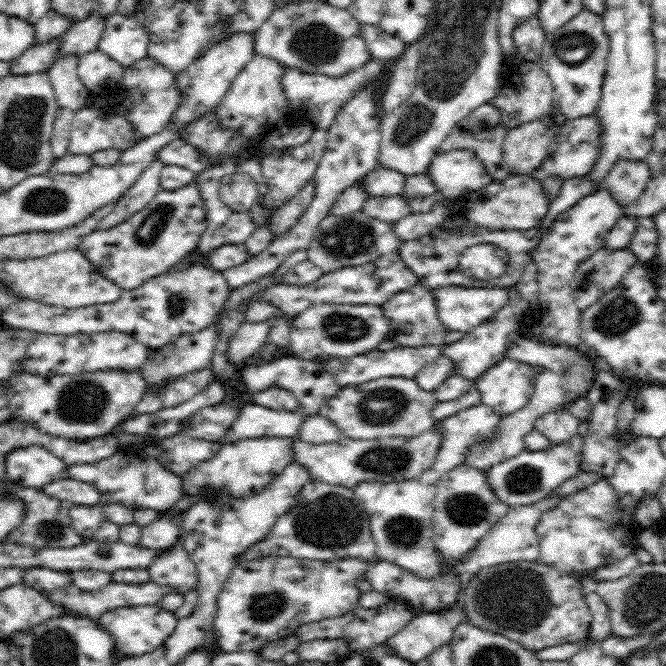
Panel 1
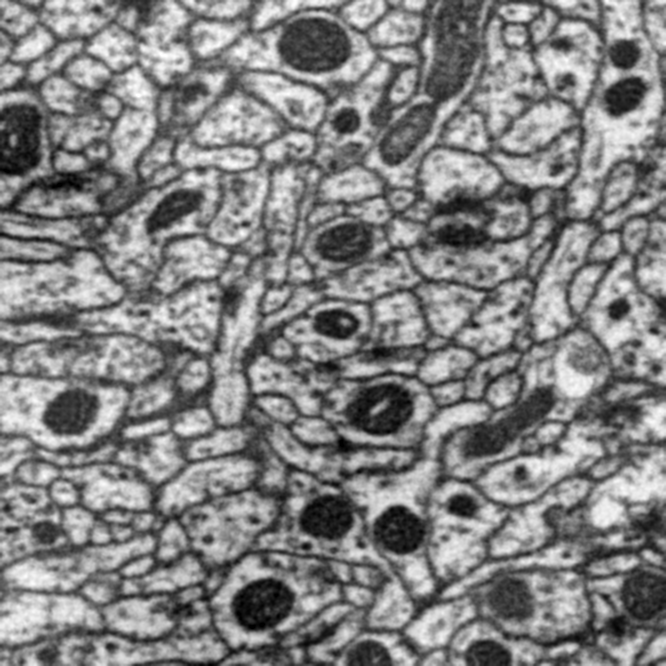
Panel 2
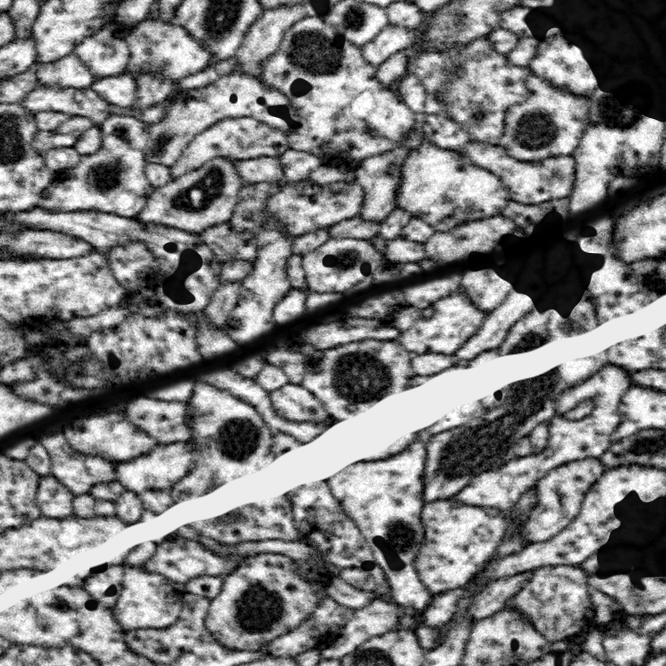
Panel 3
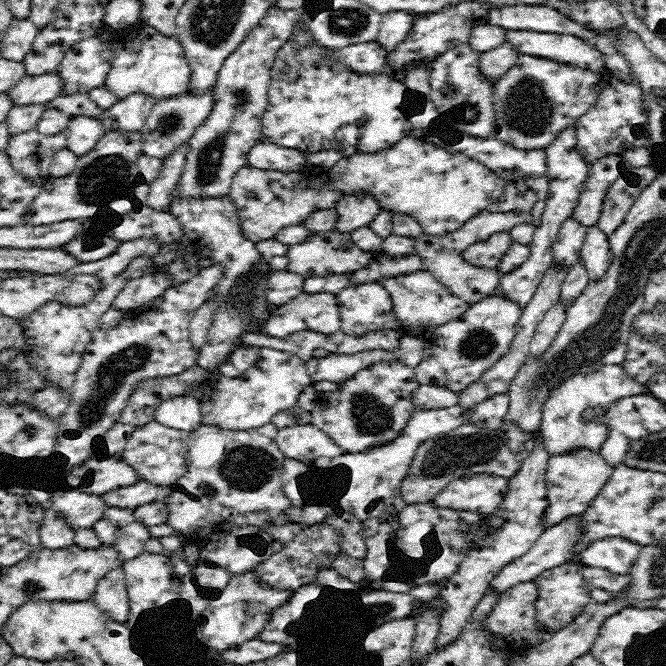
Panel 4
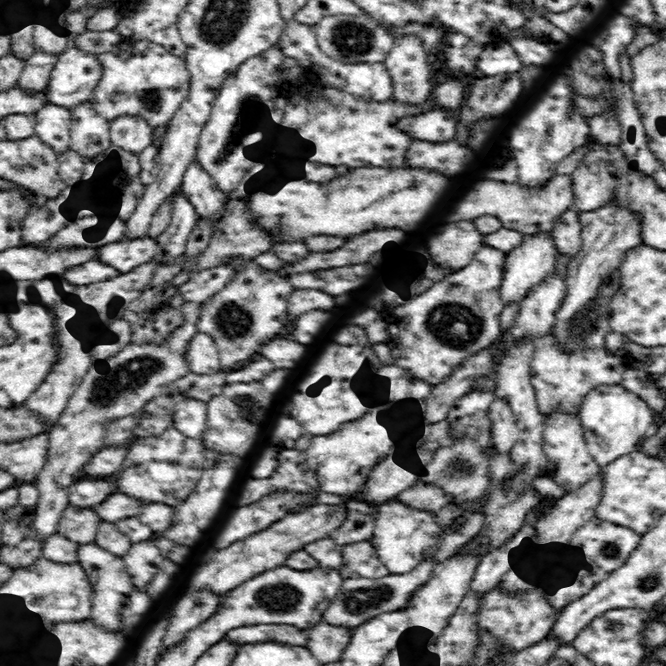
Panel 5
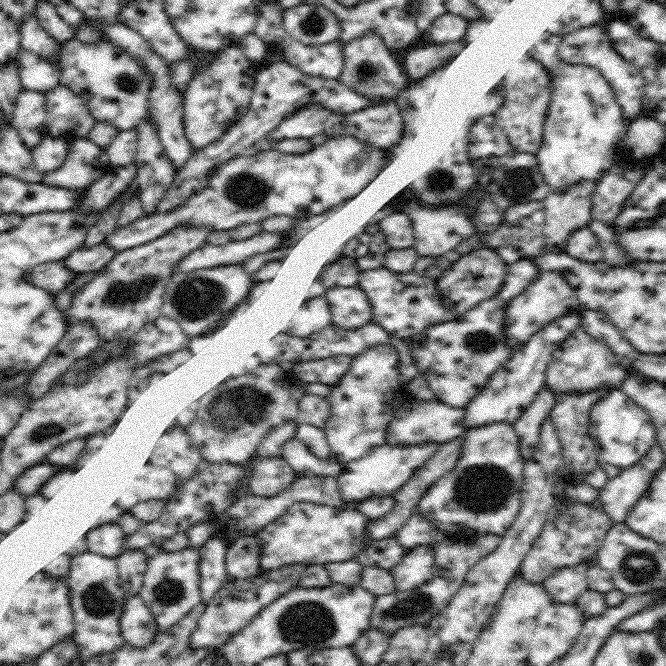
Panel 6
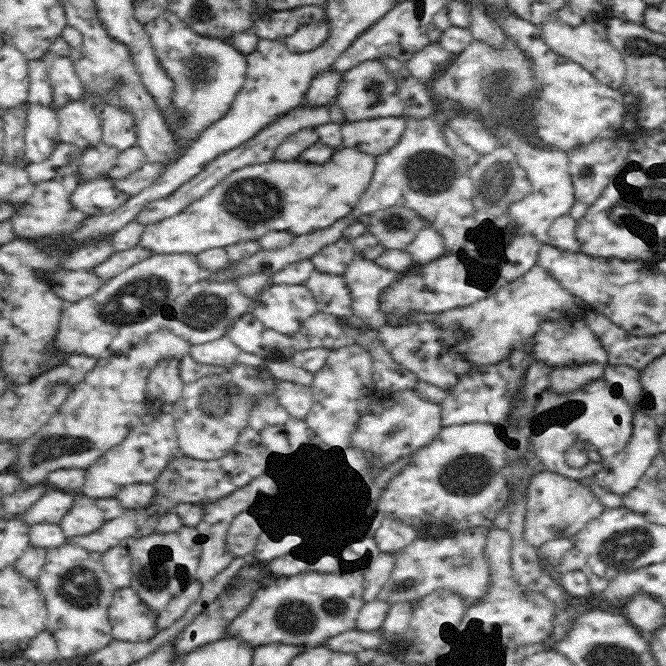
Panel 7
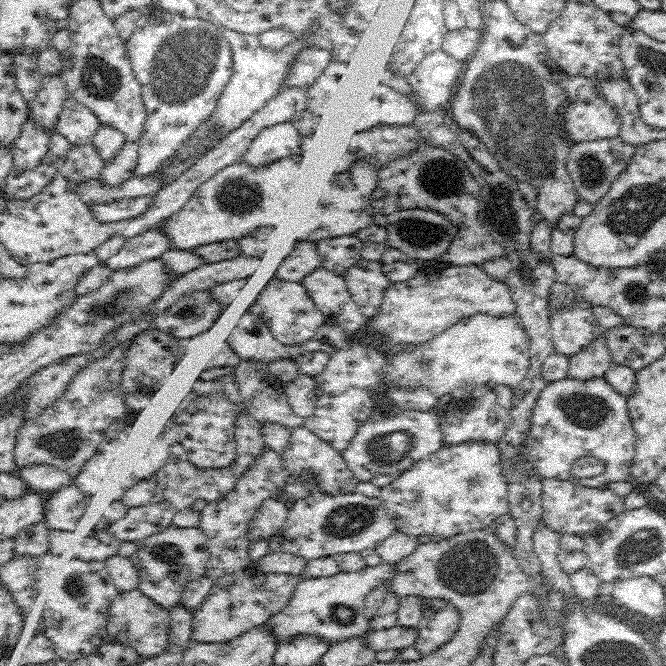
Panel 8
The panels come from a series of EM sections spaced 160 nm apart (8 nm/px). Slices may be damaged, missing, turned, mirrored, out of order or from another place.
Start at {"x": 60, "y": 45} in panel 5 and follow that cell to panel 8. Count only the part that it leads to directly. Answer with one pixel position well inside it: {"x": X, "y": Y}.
{"x": 45, "y": 111}

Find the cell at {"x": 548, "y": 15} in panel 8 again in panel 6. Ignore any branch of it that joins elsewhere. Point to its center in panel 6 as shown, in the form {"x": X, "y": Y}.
{"x": 584, "y": 9}

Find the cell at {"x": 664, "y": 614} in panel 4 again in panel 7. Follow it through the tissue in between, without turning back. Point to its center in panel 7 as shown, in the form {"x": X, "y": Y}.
{"x": 616, "y": 663}

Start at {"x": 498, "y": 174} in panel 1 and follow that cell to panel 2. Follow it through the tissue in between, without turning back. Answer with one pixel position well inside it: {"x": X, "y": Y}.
{"x": 466, "y": 131}

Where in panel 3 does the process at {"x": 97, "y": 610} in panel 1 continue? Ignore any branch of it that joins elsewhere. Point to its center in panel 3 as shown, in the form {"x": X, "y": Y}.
{"x": 180, "y": 560}

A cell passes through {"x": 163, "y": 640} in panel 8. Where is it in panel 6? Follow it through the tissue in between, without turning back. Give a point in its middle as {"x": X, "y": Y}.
{"x": 137, "y": 626}

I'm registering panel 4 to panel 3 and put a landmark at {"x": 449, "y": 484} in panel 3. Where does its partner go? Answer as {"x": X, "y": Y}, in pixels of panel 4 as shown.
{"x": 447, "y": 480}

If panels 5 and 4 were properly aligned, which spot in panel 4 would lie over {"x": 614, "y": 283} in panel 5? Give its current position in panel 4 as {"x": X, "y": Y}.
{"x": 626, "y": 292}

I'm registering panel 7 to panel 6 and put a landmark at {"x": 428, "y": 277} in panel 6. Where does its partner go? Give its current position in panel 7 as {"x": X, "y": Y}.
{"x": 423, "y": 273}

